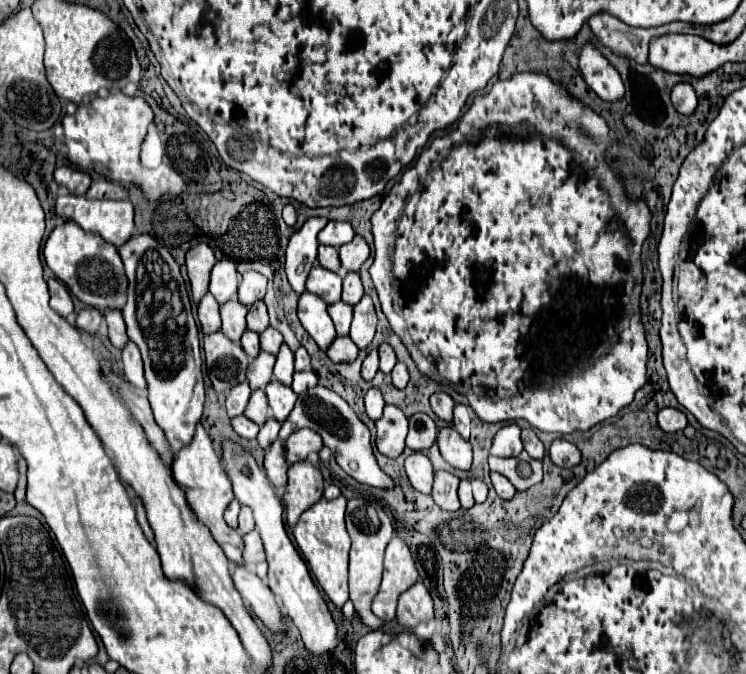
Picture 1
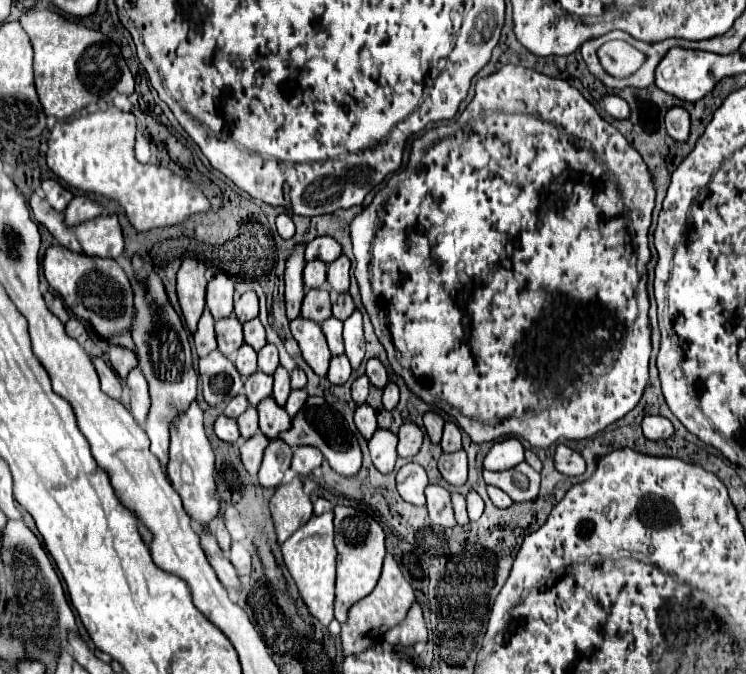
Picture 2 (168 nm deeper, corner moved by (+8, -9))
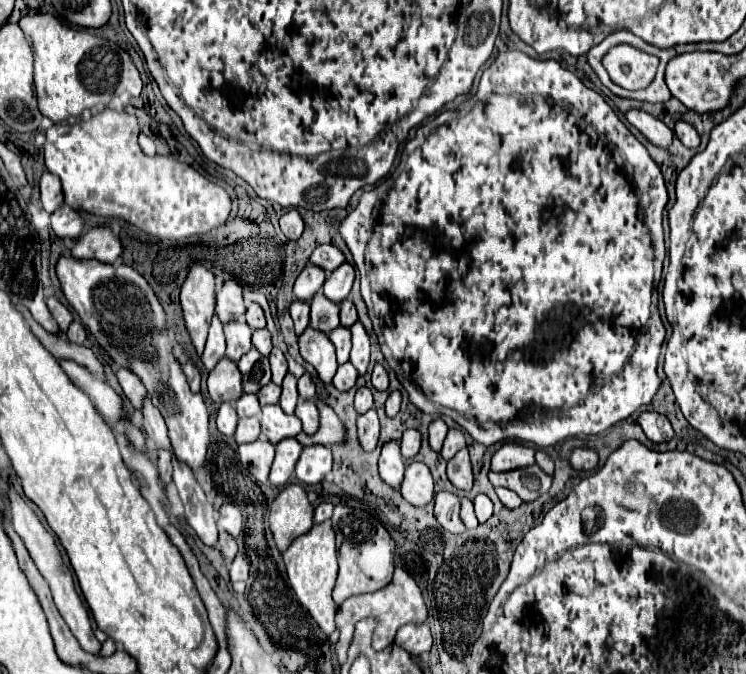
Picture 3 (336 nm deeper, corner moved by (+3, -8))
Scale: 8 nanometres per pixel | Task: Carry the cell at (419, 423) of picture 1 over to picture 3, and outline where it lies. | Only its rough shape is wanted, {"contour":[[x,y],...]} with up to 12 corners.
{"contour":[[405,430],[401,438],[403,458],[419,452],[421,434]]}

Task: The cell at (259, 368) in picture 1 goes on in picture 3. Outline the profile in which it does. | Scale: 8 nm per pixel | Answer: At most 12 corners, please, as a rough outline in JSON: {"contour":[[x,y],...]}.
{"contour":[[273,382],[257,392],[261,406],[277,404],[281,388]]}

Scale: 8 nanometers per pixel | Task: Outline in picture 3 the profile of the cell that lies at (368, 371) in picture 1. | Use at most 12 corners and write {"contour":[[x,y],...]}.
{"contour":[[359,388],[355,394],[357,414],[373,408],[373,396],[369,388]]}

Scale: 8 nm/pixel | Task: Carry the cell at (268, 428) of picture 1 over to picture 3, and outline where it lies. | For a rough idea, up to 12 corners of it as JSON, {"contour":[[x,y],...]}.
{"contour":[[265,438],[241,444],[239,462],[267,484],[275,446]]}

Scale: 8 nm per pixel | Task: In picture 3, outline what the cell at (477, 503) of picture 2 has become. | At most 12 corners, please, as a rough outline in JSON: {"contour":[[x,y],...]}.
{"contour":[[485,494],[473,500],[477,520],[487,522],[493,514],[493,502]]}

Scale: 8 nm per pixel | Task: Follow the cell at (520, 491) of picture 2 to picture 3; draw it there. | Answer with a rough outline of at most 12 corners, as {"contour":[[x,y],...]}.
{"contour":[[537,464],[501,474],[493,486],[511,488],[521,500],[549,492],[551,476]]}

